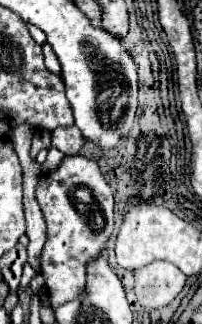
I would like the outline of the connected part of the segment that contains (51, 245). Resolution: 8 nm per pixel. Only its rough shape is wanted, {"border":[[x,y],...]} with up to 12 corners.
{"border":[[66,155],[36,187],[52,307],[76,299],[114,229],[96,161]]}

